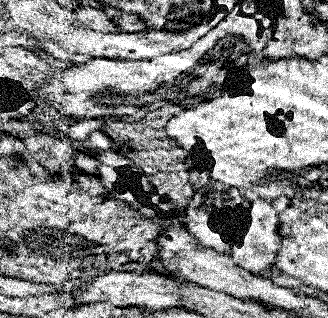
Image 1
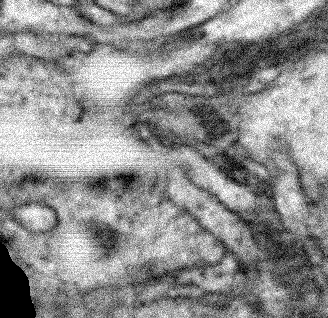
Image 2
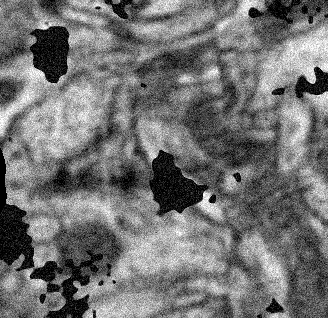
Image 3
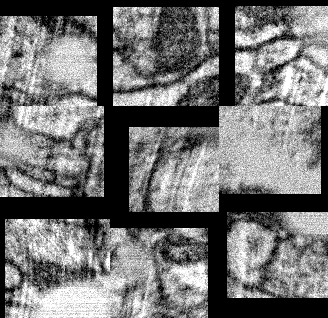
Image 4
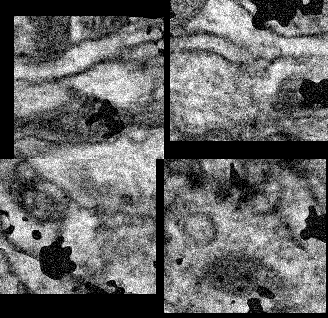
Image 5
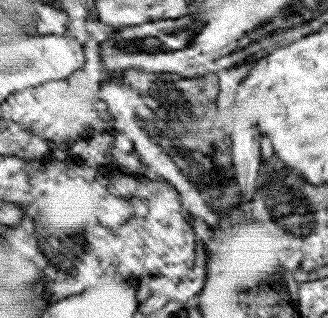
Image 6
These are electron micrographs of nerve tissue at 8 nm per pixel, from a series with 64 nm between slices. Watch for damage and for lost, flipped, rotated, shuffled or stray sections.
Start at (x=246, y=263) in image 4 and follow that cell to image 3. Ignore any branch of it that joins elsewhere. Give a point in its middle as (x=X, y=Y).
(x=296, y=117)

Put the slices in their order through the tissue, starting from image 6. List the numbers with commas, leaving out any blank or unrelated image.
6, 3, 2, 5, 1, 4

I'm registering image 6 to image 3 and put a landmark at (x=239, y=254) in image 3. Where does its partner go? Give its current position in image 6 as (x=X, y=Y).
(x=203, y=298)

